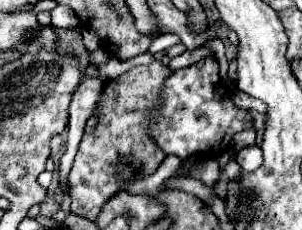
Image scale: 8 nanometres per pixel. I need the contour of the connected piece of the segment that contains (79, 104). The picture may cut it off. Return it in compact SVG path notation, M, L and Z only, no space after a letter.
M87 76L87 78L83 78L83 82L79 84L79 88L73 94L73 102L69 106L69 128L67 128L69 136L67 136L65 152L63 152L61 162L59 162L59 176L61 176L63 188L67 186L67 174L71 170L71 162L79 150L85 122L93 114L97 102L99 102L101 90L103 90L103 82L99 78Z

